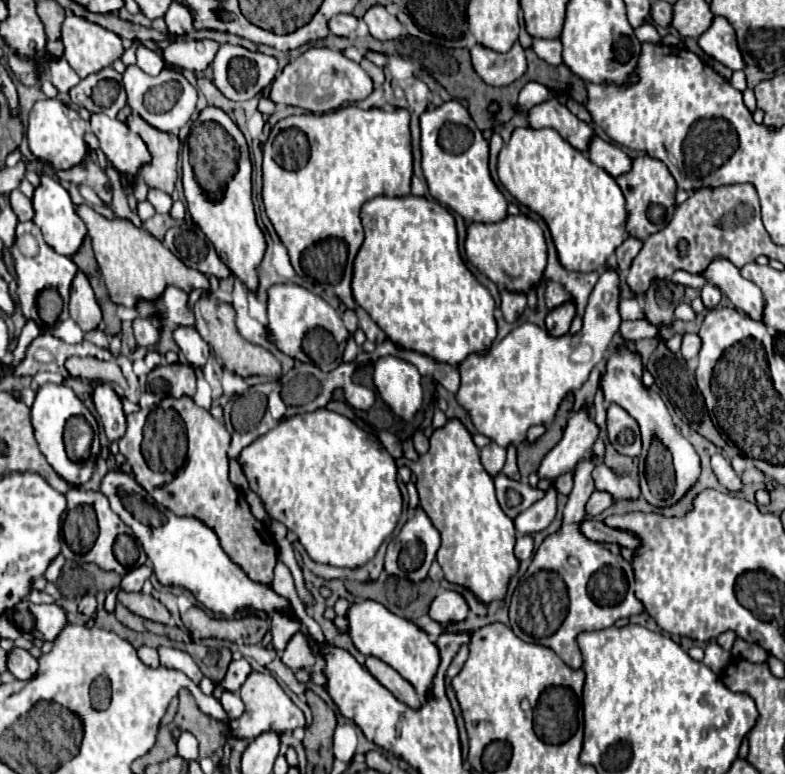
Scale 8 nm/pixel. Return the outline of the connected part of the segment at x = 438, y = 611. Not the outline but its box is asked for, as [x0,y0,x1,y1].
[428,591,468,625]

